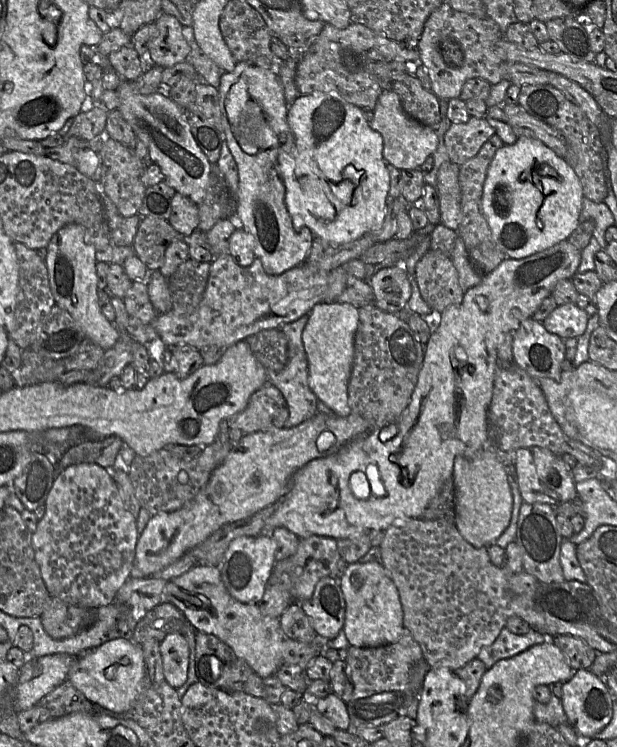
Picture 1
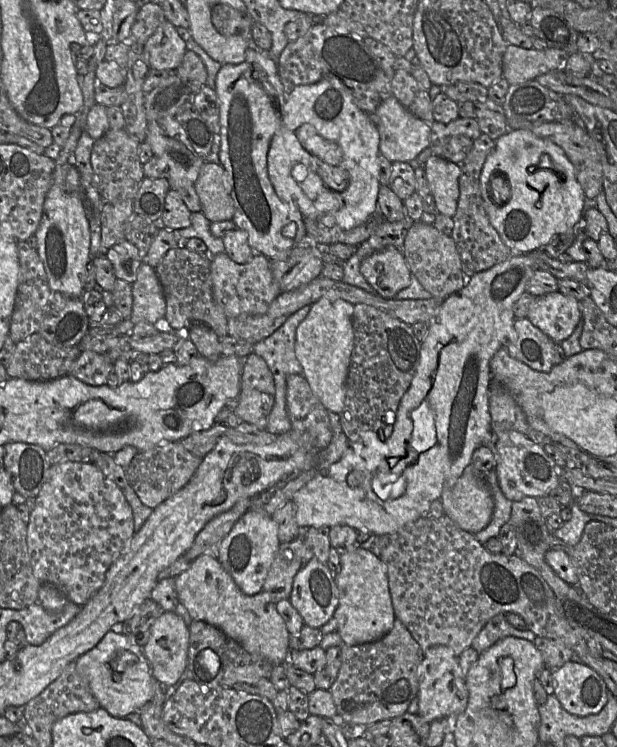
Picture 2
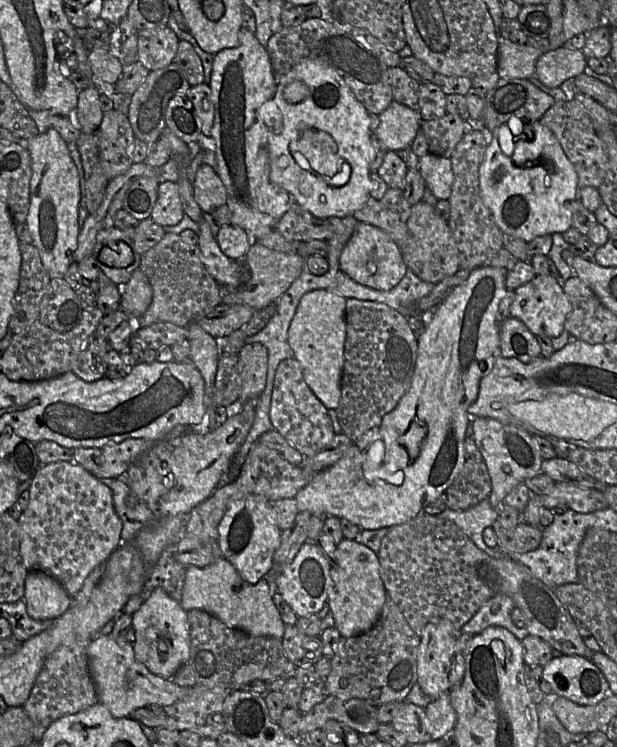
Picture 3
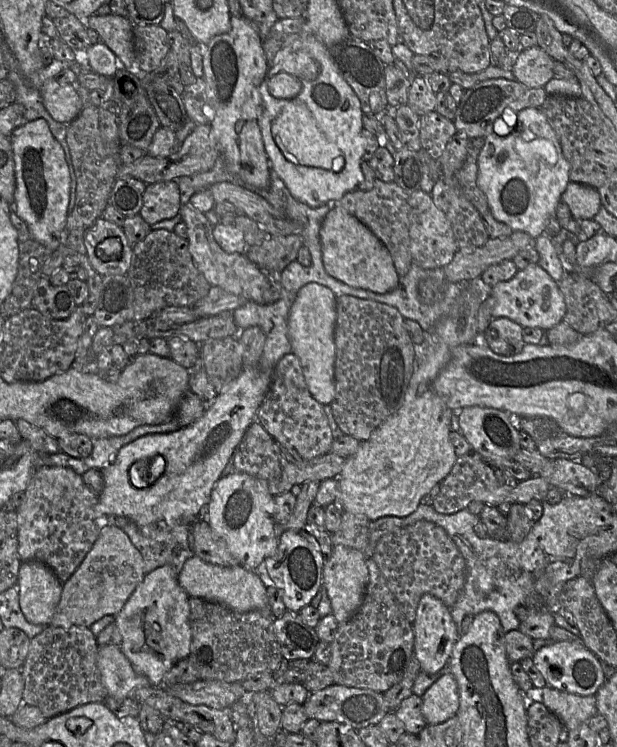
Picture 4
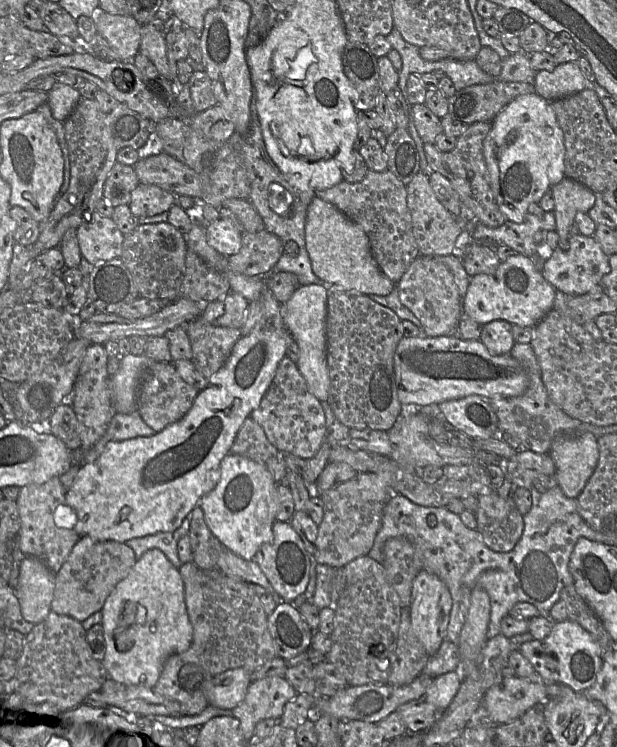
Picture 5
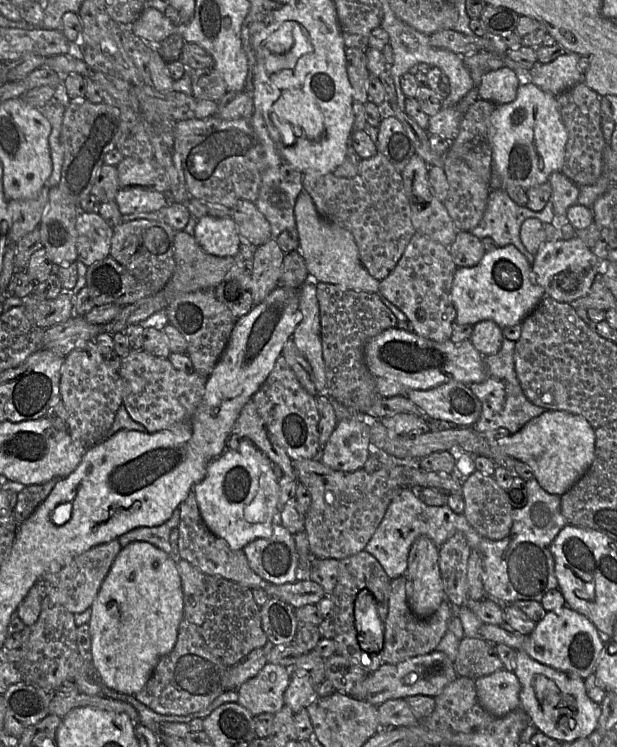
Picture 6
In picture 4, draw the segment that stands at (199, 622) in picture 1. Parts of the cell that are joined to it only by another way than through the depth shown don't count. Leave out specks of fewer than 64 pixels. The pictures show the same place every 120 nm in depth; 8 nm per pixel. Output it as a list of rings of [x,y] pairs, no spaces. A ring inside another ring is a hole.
[[[193,555],[184,564],[178,581],[189,597],[202,598],[220,603],[236,612],[245,613],[255,610],[269,610],[267,587],[261,578],[243,565],[223,567],[205,562]]]

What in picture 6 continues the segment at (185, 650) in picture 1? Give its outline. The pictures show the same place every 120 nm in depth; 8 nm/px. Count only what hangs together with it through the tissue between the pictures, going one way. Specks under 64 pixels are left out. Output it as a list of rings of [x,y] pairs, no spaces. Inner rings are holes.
[[[149,542],[124,547],[91,606],[92,666],[103,684],[127,695],[138,693],[159,660],[173,650],[183,619],[184,593],[174,558]]]

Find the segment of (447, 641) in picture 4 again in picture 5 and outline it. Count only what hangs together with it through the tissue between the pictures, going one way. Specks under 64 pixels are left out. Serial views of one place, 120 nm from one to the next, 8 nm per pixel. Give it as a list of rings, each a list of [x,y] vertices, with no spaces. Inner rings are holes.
[[[422,570],[413,581],[410,615],[412,628],[428,655],[434,655],[447,638],[452,598],[447,585],[435,574]]]

